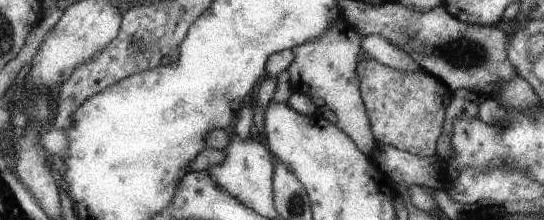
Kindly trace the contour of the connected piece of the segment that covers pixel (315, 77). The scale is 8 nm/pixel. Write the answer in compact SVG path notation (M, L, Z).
M337 18L321 36L291 49L294 57L286 70L290 74L289 86L292 92L321 98L325 108L329 108L337 117L338 128L370 158L377 140L370 129L369 114L359 92L358 74L355 72L361 38L343 18Z

